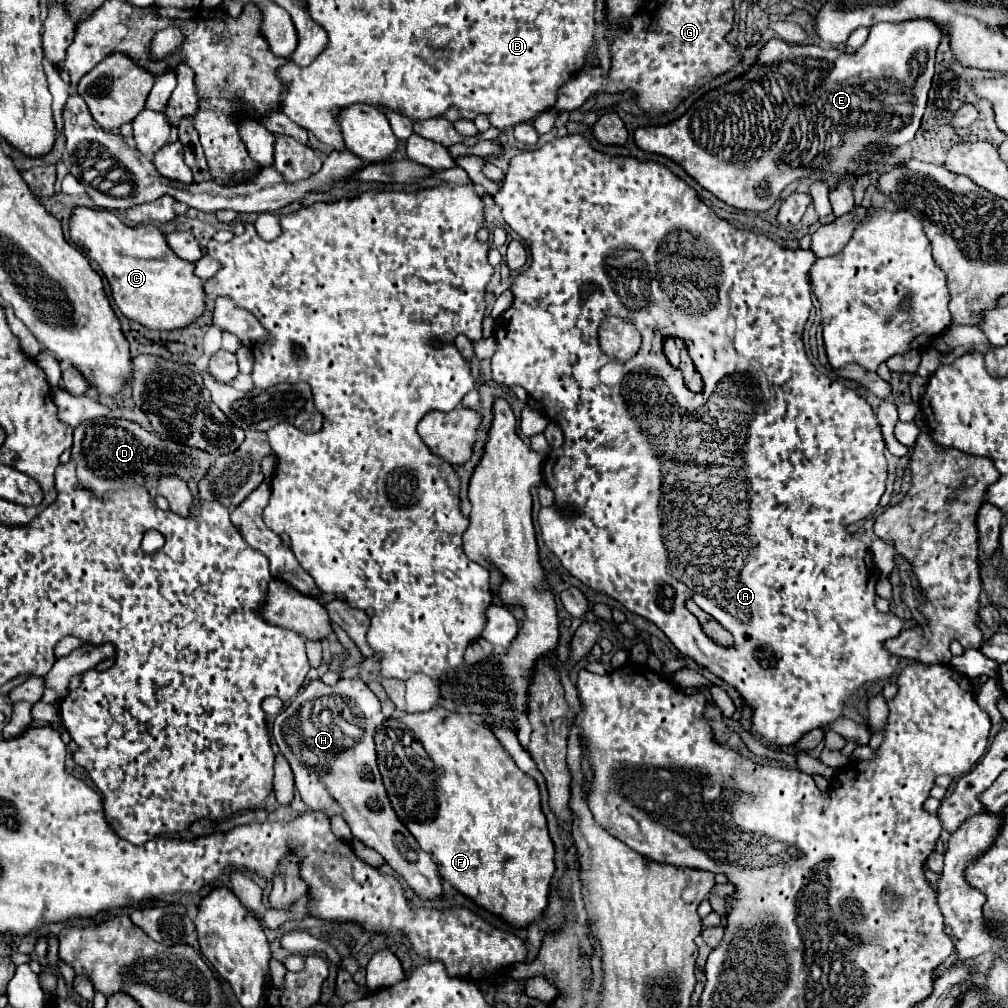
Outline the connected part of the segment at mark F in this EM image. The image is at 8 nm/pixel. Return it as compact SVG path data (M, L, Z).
M439 705L439 707L435 707L427 713L405 715L403 719L387 719L375 735L375 745L377 745L379 771L383 775L383 783L385 783L387 795L391 799L391 805L393 805L395 813L399 815L399 819L403 821L403 825L417 839L419 847L433 857L433 861L437 863L439 875L445 881L449 881L459 893L463 893L465 897L475 901L479 907L483 907L485 911L489 911L493 915L499 915L505 923L509 923L517 929L537 923L543 917L543 913L549 905L549 889L551 889L551 879L553 879L553 873L555 873L555 861L553 861L555 847L553 847L553 841L551 841L549 831L547 831L545 815L541 811L541 799L539 799L537 783L515 765L515 761L509 757L509 753L501 747L501 743L493 735L493 731L481 727L477 723L477 719L469 713L465 713L465 715L463 713L451 713L451 711L447 711Z

